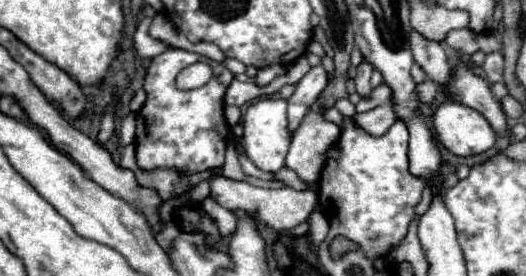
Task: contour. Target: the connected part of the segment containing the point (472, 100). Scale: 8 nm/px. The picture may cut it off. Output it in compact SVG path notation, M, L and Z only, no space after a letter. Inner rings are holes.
M459 65L453 71L453 79L445 89L451 93L453 101L461 101L467 107L479 111L499 135L509 137L507 117L501 111L499 101L493 97L487 79L481 79L475 73L471 73L465 65Z

